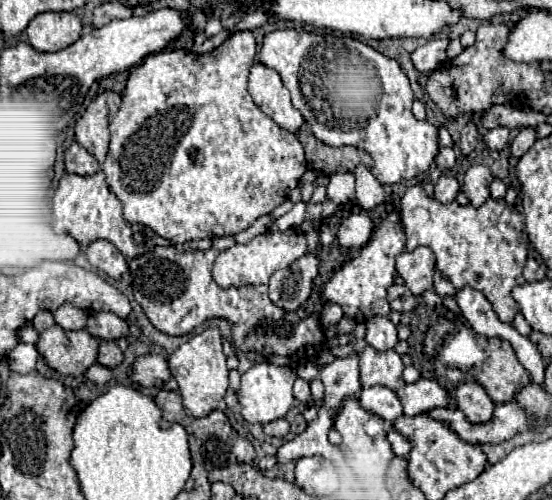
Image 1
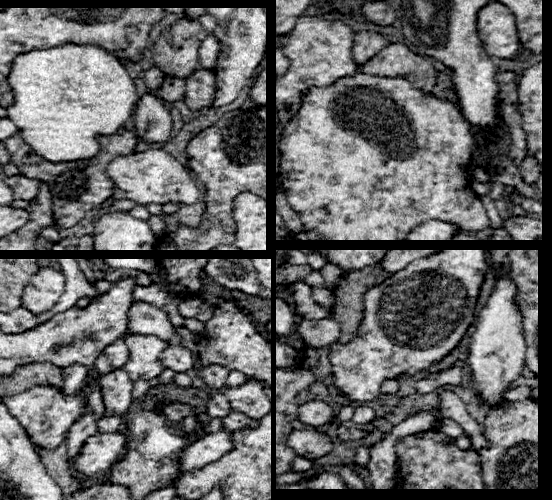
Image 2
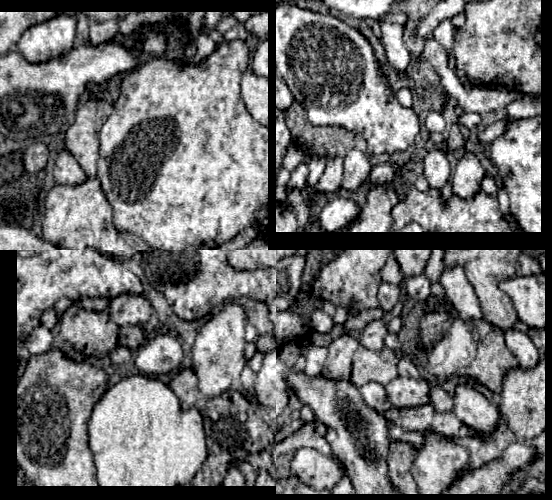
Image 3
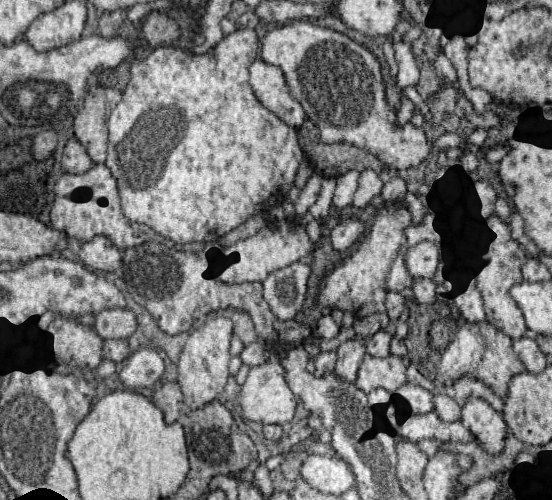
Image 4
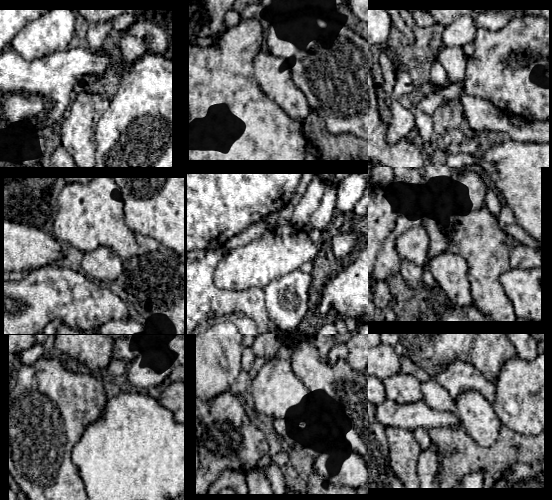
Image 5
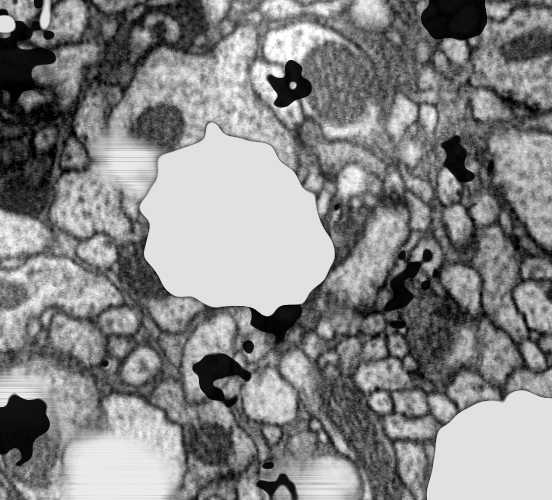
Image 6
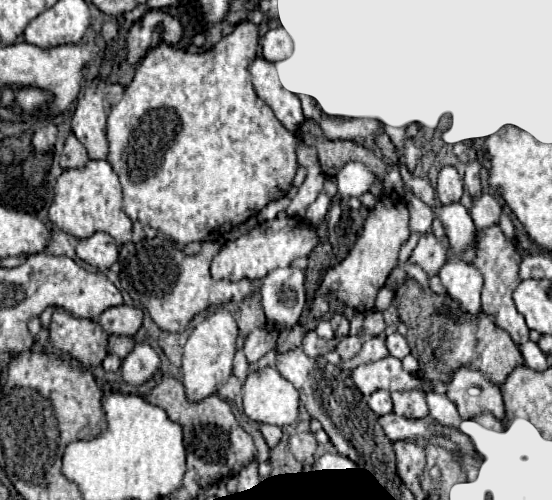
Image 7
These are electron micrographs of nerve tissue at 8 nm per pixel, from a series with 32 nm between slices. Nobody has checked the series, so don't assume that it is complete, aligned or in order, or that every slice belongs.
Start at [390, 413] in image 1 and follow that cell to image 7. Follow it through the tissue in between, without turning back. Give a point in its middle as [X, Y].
[380, 402]

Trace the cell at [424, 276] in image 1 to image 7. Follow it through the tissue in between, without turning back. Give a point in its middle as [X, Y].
[432, 252]

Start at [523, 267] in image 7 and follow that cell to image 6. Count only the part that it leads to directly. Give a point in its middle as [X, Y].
[534, 268]

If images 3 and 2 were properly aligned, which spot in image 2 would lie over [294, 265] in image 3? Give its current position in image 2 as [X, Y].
[248, 282]

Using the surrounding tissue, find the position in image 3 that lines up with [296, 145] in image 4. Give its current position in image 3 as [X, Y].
[284, 127]

